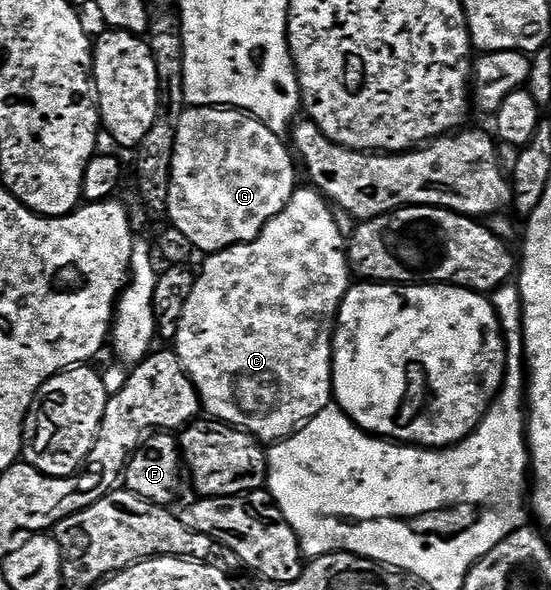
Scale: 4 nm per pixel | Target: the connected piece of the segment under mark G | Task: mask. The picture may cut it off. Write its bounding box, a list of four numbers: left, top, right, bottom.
[166,106,297,252]

